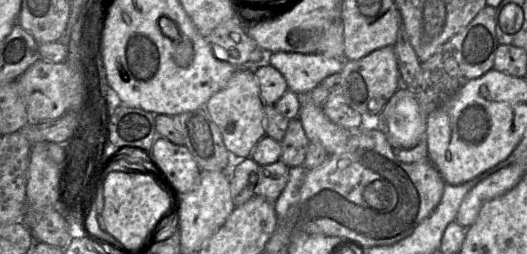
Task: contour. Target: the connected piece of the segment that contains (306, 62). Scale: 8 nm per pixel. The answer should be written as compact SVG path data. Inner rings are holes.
M275 52L267 55L267 63L283 75L289 90L297 95L306 95L326 77L340 73L344 61L320 53Z

